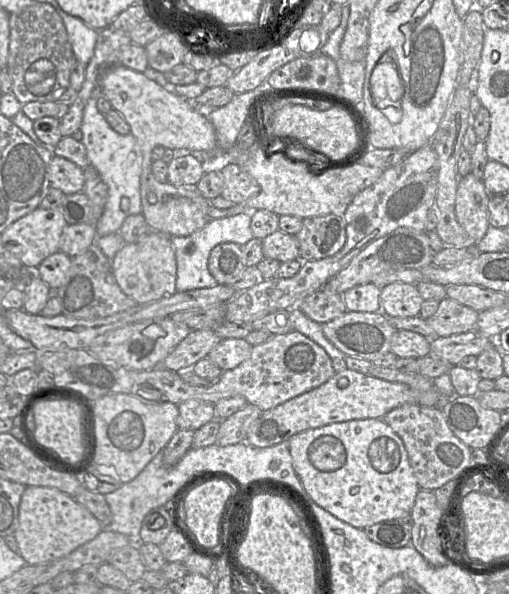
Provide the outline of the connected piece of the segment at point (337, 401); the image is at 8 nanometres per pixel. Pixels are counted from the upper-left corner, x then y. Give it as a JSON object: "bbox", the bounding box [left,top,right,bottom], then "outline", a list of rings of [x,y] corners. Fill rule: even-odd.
{"bbox":[245,368,418,448],"outline":[[[347,368],[335,373],[319,387],[263,411],[250,426],[245,442],[257,448],[270,447],[308,429],[349,420],[383,418],[389,411],[403,404],[418,404],[417,392],[408,385],[389,382]],[[340,378],[348,379],[348,386],[344,389],[337,385]]]}

